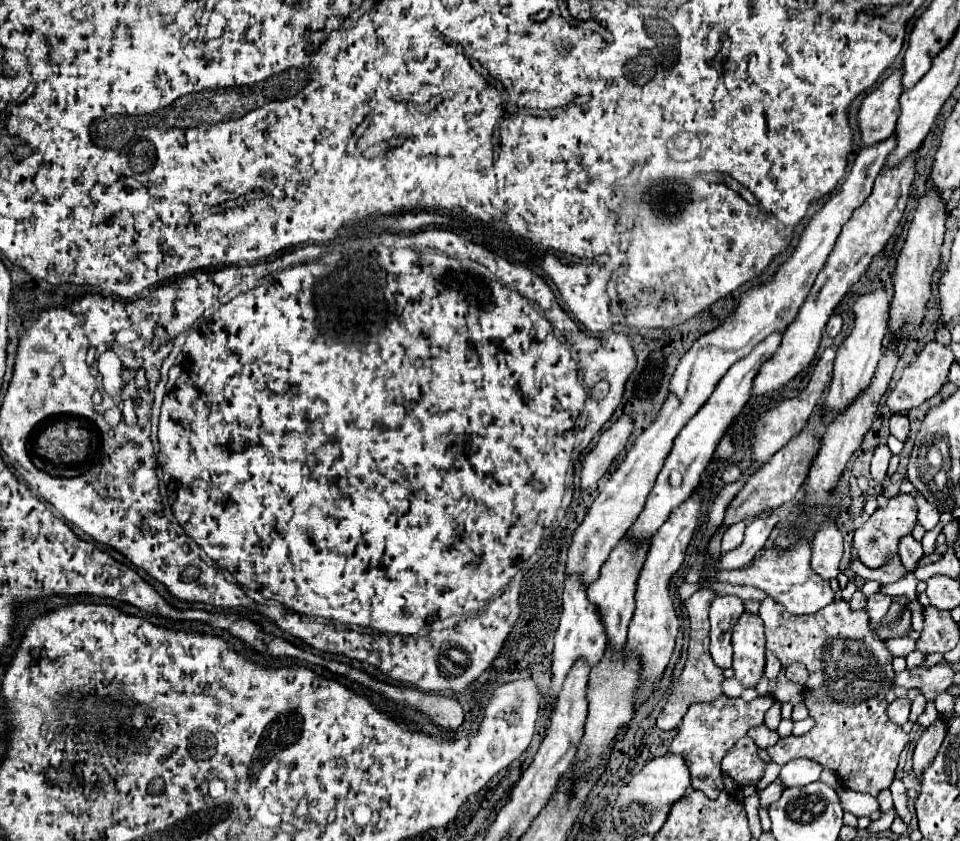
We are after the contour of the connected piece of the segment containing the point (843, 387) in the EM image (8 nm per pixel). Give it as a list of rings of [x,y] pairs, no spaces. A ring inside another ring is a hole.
[[[892,283],[882,285],[872,293],[860,295],[854,301],[854,307],[852,307],[854,327],[852,327],[852,333],[836,349],[834,375],[832,375],[830,391],[822,401],[822,407],[826,411],[844,411],[850,405],[850,401],[854,401],[854,397],[858,397],[858,393],[862,389],[866,389],[866,385],[872,381],[874,369],[876,369],[880,355],[882,355],[882,339],[888,335],[890,303],[892,303]]]

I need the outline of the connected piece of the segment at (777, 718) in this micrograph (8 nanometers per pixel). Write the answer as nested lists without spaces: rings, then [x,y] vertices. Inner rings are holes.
[[[774,703],[774,705],[766,712],[764,723],[768,728],[777,730],[781,720],[781,706],[779,703]]]

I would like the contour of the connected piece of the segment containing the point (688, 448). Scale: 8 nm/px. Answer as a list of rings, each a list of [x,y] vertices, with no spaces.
[[[774,331],[772,335],[768,335],[764,341],[760,341],[746,357],[742,357],[740,361],[736,361],[728,373],[722,377],[722,381],[718,381],[714,393],[710,395],[710,401],[706,401],[706,405],[702,405],[702,409],[696,413],[694,419],[690,419],[686,423],[686,427],[678,433],[678,437],[674,439],[674,447],[670,451],[670,455],[666,457],[666,463],[662,467],[662,471],[658,473],[658,479],[648,495],[646,507],[640,513],[640,517],[636,519],[636,523],[628,529],[626,537],[636,543],[642,545],[646,541],[652,541],[652,537],[658,533],[658,529],[668,521],[670,513],[682,505],[682,501],[686,501],[690,497],[690,493],[694,493],[700,485],[700,477],[706,471],[718,441],[724,437],[726,429],[730,427],[730,423],[734,421],[734,417],[740,415],[742,407],[748,403],[750,399],[750,391],[754,385],[754,379],[760,371],[760,367],[776,353],[776,349],[782,343],[782,331]]]

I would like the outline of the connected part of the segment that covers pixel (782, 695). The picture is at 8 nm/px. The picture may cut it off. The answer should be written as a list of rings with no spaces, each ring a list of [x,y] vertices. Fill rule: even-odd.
[[[782,667],[777,677],[778,685],[774,692],[774,696],[780,702],[787,702],[795,706],[803,702],[804,689],[801,685],[789,681],[785,676],[785,672],[786,670]]]

